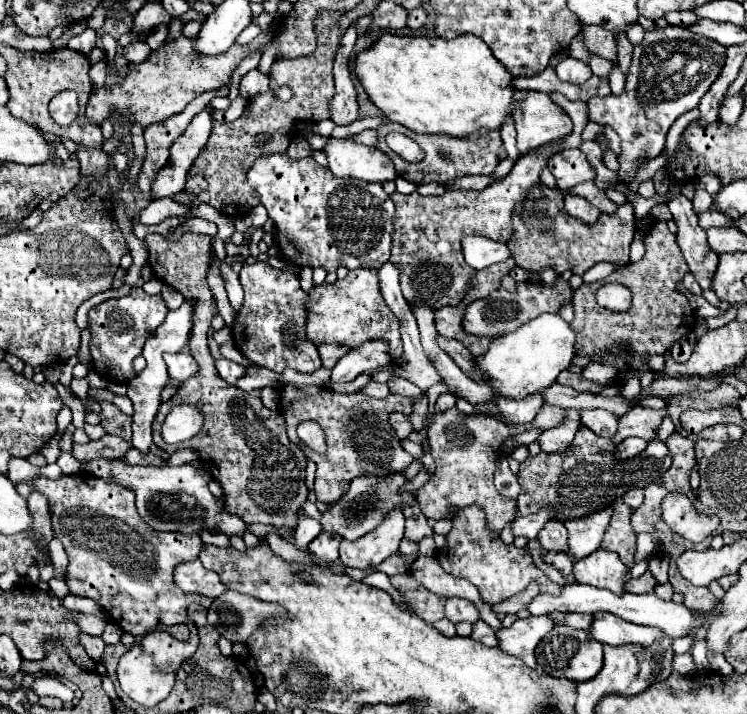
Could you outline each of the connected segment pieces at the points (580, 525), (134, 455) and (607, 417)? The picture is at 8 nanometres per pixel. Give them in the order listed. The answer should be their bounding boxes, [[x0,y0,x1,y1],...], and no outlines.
[[566,505,612,561],[124,447,166,467],[580,409,618,437]]

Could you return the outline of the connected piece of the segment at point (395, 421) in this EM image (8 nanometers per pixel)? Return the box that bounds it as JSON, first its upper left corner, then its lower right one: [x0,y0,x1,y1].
[388,413,412,439]

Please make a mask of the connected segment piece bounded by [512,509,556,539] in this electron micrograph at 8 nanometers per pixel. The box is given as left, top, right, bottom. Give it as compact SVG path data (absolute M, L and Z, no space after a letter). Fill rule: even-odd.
M540 509L540 513L534 513L528 517L516 517L516 521L512 521L512 531L514 535L524 535L528 539L534 539L540 533L540 529L552 519L556 517L552 517L548 509Z

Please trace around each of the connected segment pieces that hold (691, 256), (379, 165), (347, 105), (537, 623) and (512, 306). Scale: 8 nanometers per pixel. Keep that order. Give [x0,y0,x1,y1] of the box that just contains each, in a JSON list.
[[668,185,718,289],[324,139,396,183],[330,23,358,125],[496,615,554,667],[464,277,572,339]]

